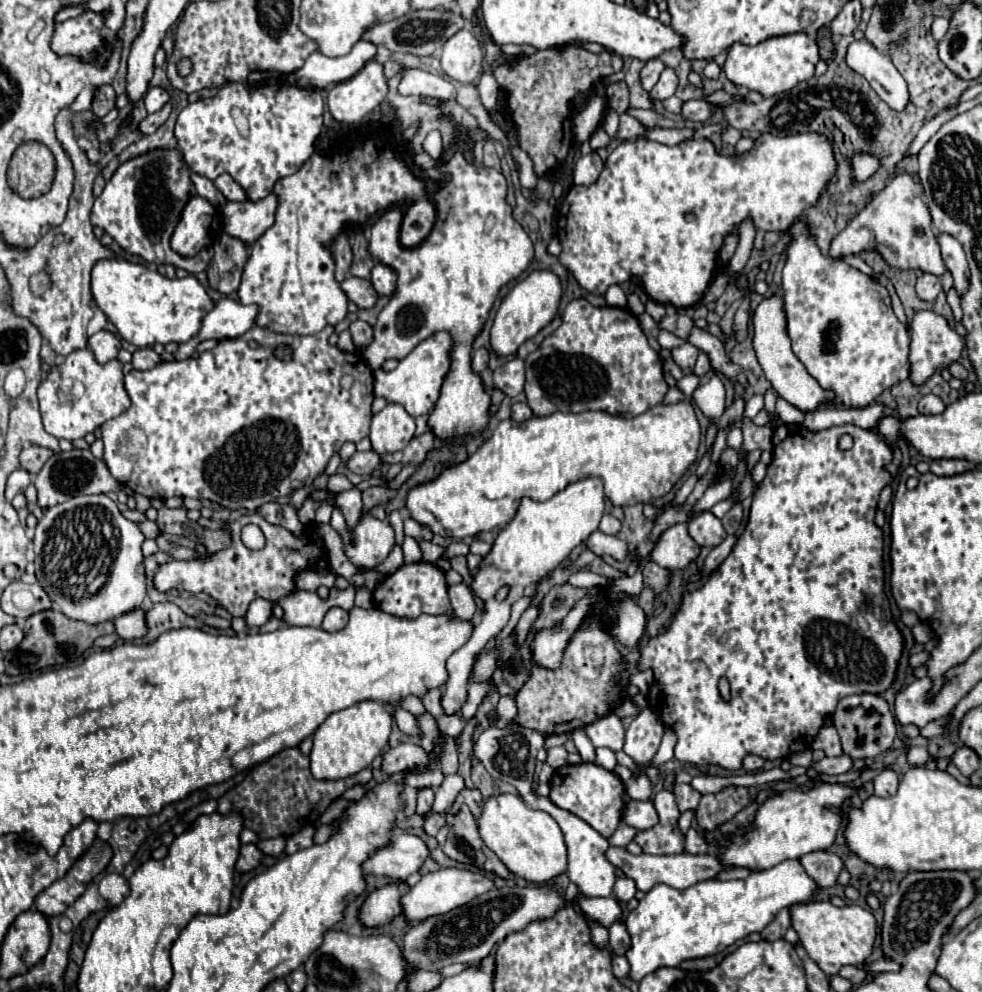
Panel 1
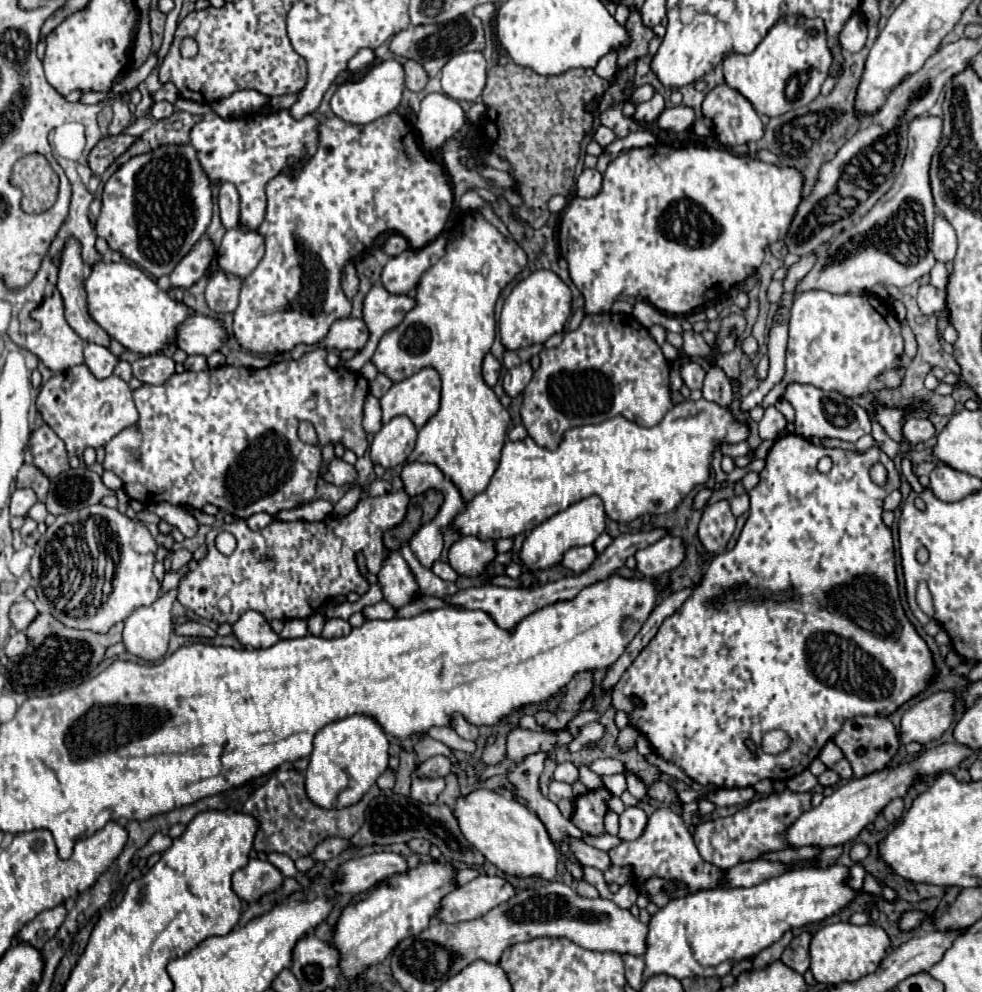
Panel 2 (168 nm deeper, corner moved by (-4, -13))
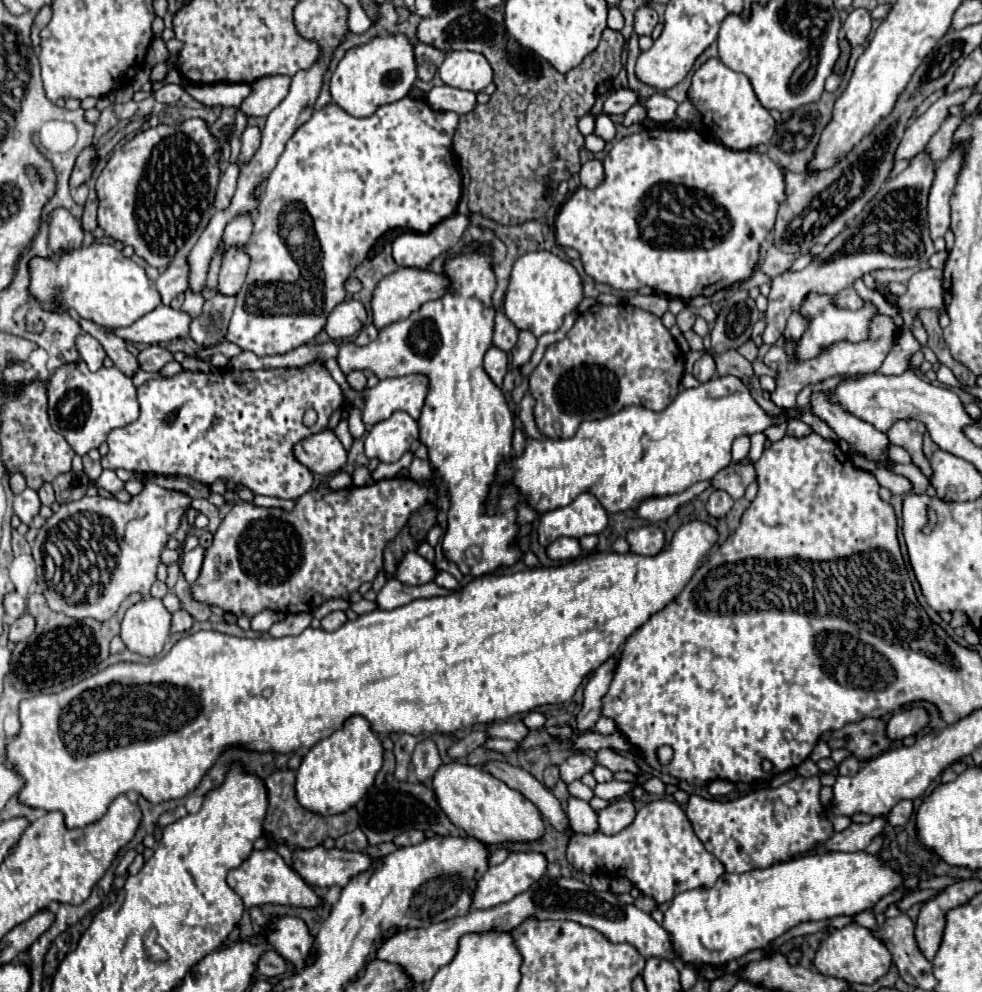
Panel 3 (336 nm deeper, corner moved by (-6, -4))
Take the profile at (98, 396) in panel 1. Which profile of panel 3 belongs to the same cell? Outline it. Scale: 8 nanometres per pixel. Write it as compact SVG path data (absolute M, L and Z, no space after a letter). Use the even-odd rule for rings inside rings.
M78 359L76 363L64 365L58 371L52 373L52 377L48 379L48 417L50 417L50 425L56 433L64 435L64 439L68 441L68 445L78 453L78 455L86 455L90 449L100 447L108 433L112 429L124 427L132 421L138 419L140 407L138 407L138 399L136 399L136 387L132 383L132 379L128 379L122 371L118 371L116 367L100 367L98 371L90 371L86 367L86 363L82 359Z

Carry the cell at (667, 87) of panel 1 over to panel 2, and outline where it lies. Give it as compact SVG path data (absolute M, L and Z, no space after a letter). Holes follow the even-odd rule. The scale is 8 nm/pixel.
M654 94L652 100L648 102L642 102L636 106L636 112L634 112L634 118L638 122L654 122L662 112L664 112L664 96L662 94Z

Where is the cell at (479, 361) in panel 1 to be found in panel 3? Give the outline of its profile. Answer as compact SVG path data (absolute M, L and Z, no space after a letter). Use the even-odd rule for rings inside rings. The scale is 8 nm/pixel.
M490 347L488 353L484 355L484 369L488 373L488 377L502 387L502 379L508 371L508 355L504 351L500 351L498 347Z

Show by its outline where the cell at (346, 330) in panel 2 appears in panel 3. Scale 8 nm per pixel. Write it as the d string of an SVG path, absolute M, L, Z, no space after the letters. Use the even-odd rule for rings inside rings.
M342 301L328 315L324 329L332 339L350 339L366 325L366 317L366 309L360 301Z

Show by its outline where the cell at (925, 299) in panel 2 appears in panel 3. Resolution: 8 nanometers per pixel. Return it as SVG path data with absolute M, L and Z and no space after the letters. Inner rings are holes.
M920 269L908 281L906 296L889 294L888 301L897 308L905 310L942 309L944 307L944 289L942 289L942 271L940 269Z

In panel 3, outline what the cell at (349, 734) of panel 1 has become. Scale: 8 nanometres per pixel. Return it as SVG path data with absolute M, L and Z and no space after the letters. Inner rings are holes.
M364 717L348 719L344 729L318 741L304 755L296 771L298 803L306 811L316 811L318 815L338 815L348 811L348 807L354 807L374 783L376 773L382 767L382 753L382 743L372 733L370 723Z

